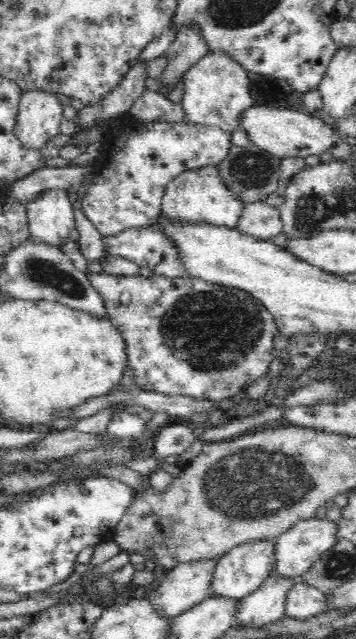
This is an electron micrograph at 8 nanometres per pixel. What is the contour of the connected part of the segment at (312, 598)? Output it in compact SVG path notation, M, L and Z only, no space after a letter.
M297 581L287 592L285 618L305 620L327 610L327 596L321 591Z

